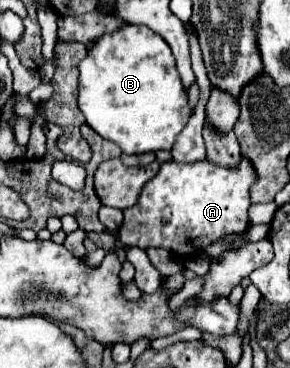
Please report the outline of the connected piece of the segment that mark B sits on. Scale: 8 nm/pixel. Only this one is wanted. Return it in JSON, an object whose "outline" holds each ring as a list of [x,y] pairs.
{"outline":[[[123,25],[119,31],[103,35],[87,49],[87,57],[77,69],[77,105],[87,125],[117,143],[127,155],[171,149],[177,135],[193,117],[193,107],[177,73],[171,47],[149,27]]]}

